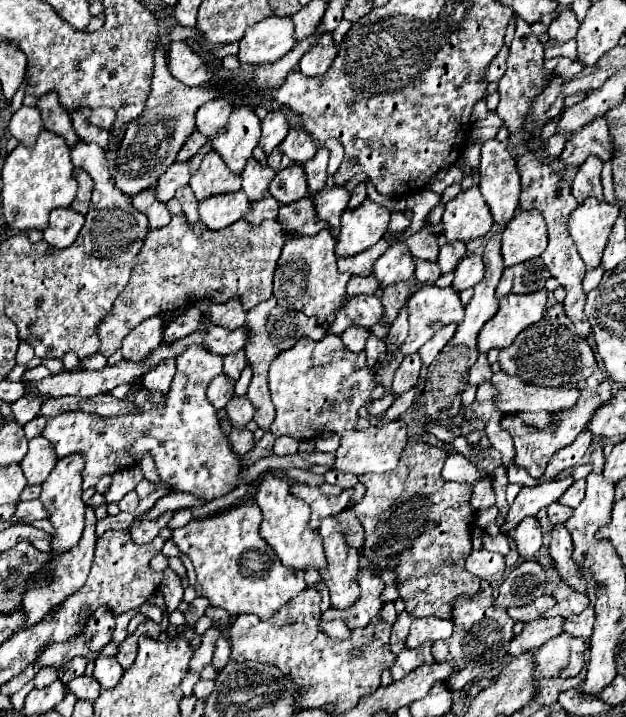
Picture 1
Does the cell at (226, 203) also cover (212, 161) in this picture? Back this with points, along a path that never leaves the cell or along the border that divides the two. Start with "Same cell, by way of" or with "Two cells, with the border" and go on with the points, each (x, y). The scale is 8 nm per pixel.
Two cells, with the border (199, 201), (208, 199), (210, 196), (215, 196), (216, 194), (237, 192), (238, 190), (242, 189)

